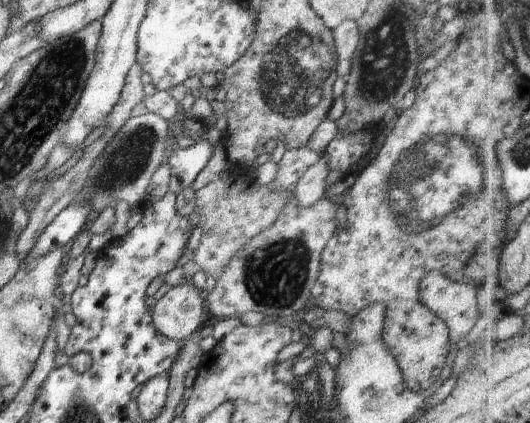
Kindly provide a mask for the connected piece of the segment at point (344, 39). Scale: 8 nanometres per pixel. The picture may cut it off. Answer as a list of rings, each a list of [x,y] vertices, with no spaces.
[[[345,21],[332,29],[336,48],[337,77],[346,78],[352,70],[352,60],[359,42],[359,32],[355,21]]]

